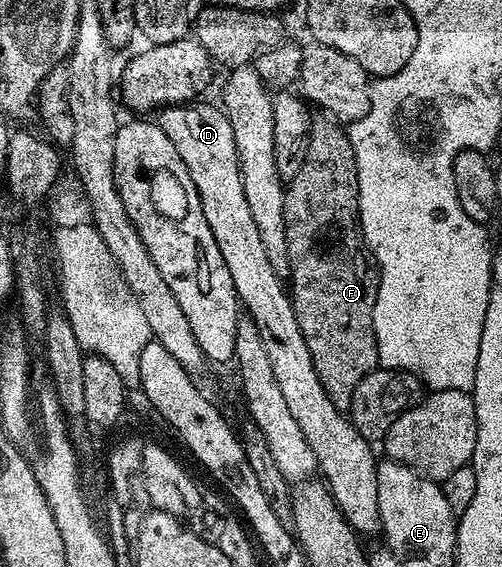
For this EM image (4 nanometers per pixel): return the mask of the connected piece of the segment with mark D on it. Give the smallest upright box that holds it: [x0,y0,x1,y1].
[155,100,380,536]

